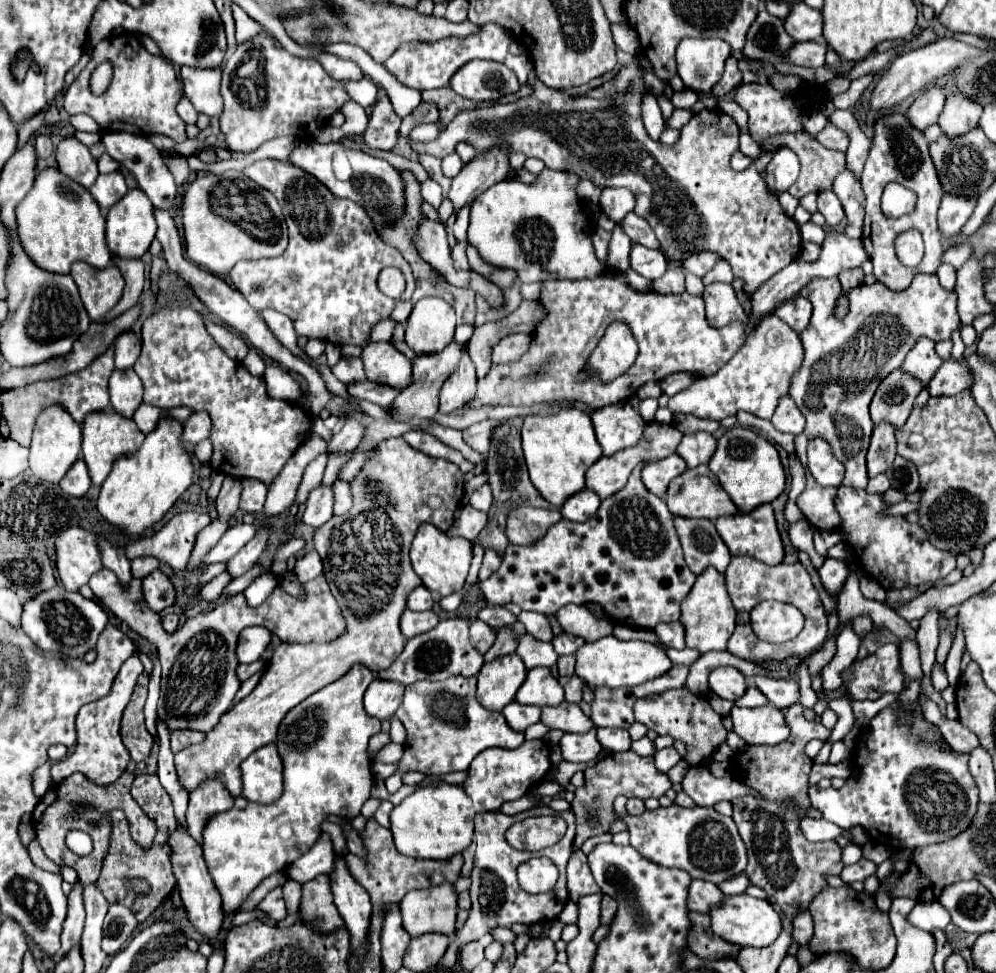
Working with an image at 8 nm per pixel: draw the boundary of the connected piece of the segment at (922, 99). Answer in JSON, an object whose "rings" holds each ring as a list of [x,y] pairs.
{"rings":[[[933,86],[925,92],[921,92],[909,112],[907,112],[907,118],[913,120],[913,126],[917,126],[919,130],[925,130],[931,122],[937,122],[941,110],[943,110],[943,104],[945,104],[945,90],[941,86]]]}

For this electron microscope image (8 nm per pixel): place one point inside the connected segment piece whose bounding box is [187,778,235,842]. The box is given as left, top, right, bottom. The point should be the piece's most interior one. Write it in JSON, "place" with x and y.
{"place":[212,796]}

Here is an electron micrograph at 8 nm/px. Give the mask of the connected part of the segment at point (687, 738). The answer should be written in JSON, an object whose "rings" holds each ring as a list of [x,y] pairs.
{"rings":[[[687,688],[665,690],[661,694],[645,696],[635,702],[635,720],[645,724],[649,730],[655,730],[659,736],[673,736],[675,740],[683,740],[687,746],[687,762],[691,766],[701,764],[705,758],[711,756],[717,744],[727,740],[727,730],[721,724],[721,716],[711,708],[707,696],[691,694]]]}

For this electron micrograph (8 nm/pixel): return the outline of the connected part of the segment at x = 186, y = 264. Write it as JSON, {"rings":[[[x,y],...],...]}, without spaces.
{"rings":[[[153,208],[153,214],[155,214],[155,222],[157,222],[157,240],[163,244],[163,252],[165,252],[165,258],[167,258],[169,268],[171,268],[175,274],[179,274],[185,282],[189,282],[189,286],[195,290],[195,294],[199,296],[199,300],[209,308],[209,312],[211,312],[213,316],[217,316],[223,324],[237,328],[237,330],[251,342],[251,346],[255,346],[257,350],[261,350],[261,354],[265,354],[267,358],[271,358],[271,360],[277,362],[277,364],[281,364],[285,370],[291,370],[291,372],[301,374],[301,376],[307,380],[305,398],[309,400],[309,404],[311,404],[311,408],[313,408],[311,412],[313,412],[313,416],[317,418],[317,416],[321,414],[321,410],[325,408],[325,404],[335,396],[335,394],[325,386],[321,374],[319,374],[313,366],[309,366],[307,362],[303,362],[299,356],[295,356],[289,348],[285,348],[285,346],[275,338],[275,334],[269,330],[269,326],[265,324],[265,320],[261,320],[261,316],[257,314],[257,310],[253,310],[253,308],[249,306],[249,302],[243,298],[243,294],[241,294],[239,290],[231,288],[231,286],[229,286],[225,280],[221,280],[219,276],[215,276],[215,274],[211,274],[211,272],[205,272],[205,270],[201,270],[199,266],[195,266],[193,262],[189,262],[187,258],[183,258],[179,234],[177,234],[175,222],[173,222],[173,218],[171,218],[171,214],[169,214],[167,210]]]}

